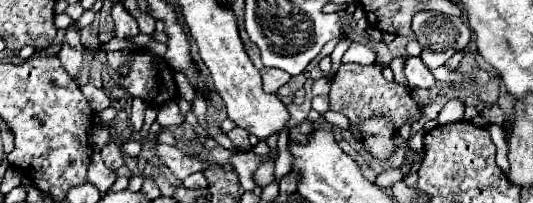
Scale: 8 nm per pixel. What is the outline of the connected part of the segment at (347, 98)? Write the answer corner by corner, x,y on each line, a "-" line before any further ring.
342,63
332,79
330,111
340,111
348,117
350,129
360,131
366,151
372,153
376,159
392,157
398,147
394,143
394,137
400,127
408,121
416,123
422,117
422,107
414,101
408,87
396,81
388,83
382,77
382,67
378,63
368,67
356,63

